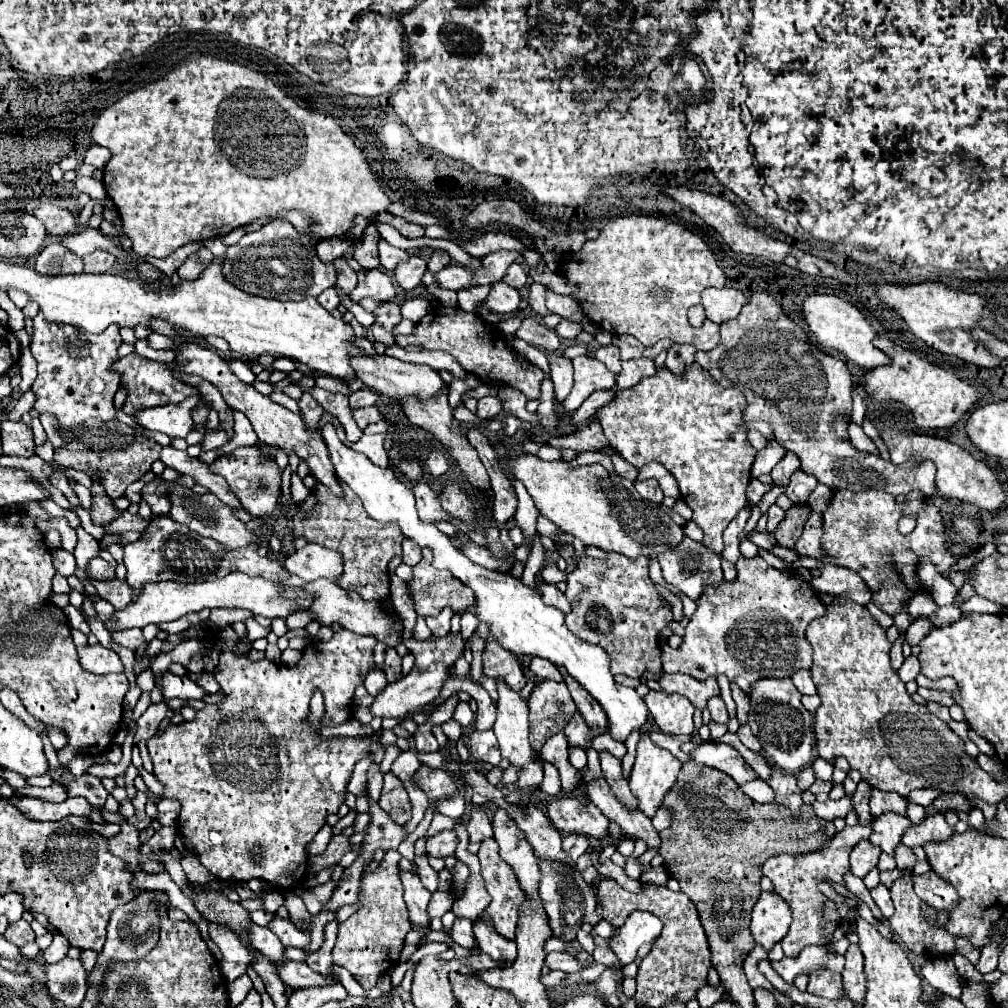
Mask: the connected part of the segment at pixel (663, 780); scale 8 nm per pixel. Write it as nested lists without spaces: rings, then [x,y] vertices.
[[[641,734],[629,788],[645,816],[655,816],[665,794],[675,786],[679,770],[681,762],[671,752],[655,746],[647,734]]]

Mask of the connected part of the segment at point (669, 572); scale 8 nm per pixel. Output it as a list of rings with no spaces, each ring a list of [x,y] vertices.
[[[687,536],[677,548],[659,554],[657,560],[665,582],[677,586],[693,602],[699,600],[699,594],[703,594],[707,584],[715,588],[715,584],[723,582],[721,556],[715,556],[703,544]]]

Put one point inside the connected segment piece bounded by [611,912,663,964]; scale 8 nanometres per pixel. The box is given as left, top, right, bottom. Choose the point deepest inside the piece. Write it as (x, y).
(641, 927)

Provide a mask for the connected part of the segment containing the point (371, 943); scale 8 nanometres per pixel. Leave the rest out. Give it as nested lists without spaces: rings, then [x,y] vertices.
[[[391,850],[385,852],[383,862],[373,872],[363,872],[359,888],[361,906],[345,922],[339,922],[339,934],[335,942],[335,964],[347,968],[365,990],[375,988],[377,978],[389,972],[399,962],[405,936],[411,930],[409,912],[403,900],[403,884],[399,880],[399,860],[401,854],[397,850]]]

